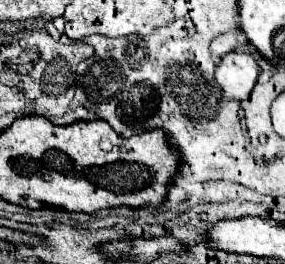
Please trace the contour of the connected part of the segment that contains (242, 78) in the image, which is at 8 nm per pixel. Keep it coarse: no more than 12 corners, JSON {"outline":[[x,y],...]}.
{"outline":[[225,54],[215,82],[225,98],[245,100],[261,68],[253,54]]}

